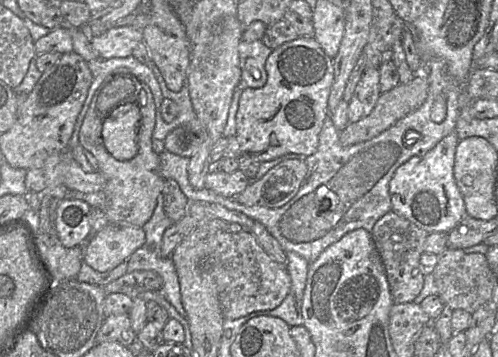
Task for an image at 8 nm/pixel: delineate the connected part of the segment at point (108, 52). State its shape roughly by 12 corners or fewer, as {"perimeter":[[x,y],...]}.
{"perimeter":[[132,25],[90,41],[98,58],[128,57],[143,42]]}

